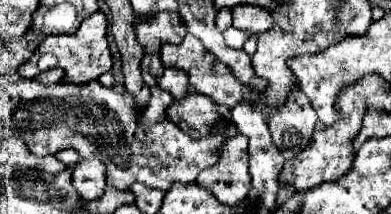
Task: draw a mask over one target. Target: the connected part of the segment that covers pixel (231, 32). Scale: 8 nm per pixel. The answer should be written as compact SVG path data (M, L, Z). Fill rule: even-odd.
M229 27L223 35L225 35L225 43L229 43L229 47L233 49L241 49L243 43L251 37L251 35L245 35L245 31L237 31L237 27Z

